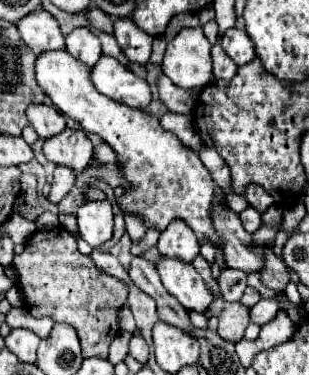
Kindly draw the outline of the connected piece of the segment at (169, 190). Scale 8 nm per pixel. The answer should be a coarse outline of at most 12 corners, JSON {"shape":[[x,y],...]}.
{"shape":[[67,51],[35,63],[63,115],[115,151],[123,213],[221,247],[227,193],[155,115],[107,99]]}

